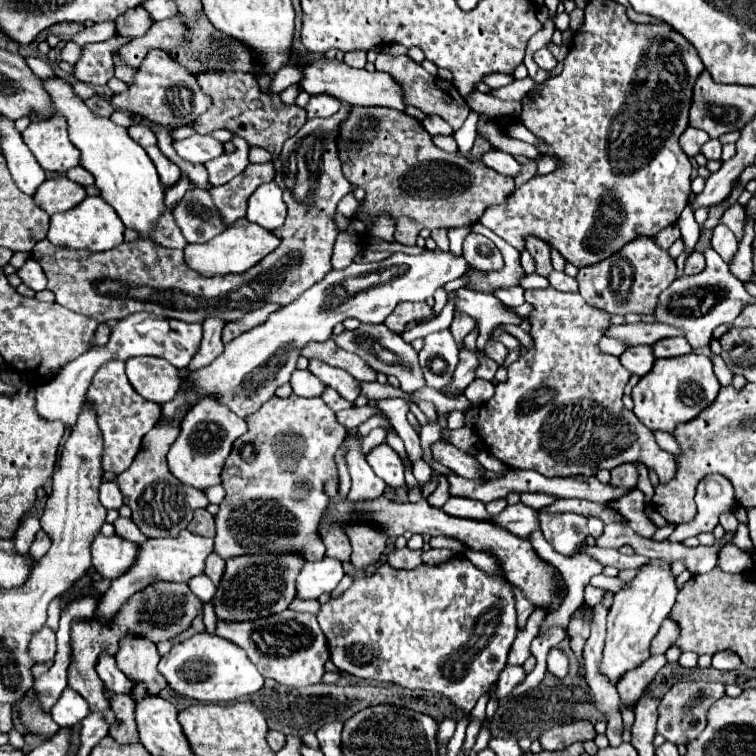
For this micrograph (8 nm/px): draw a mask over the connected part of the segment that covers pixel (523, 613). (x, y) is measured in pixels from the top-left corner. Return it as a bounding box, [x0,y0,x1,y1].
[512,587,534,629]

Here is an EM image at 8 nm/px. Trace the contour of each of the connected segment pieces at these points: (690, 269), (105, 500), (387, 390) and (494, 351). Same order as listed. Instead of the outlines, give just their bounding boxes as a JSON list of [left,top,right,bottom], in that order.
[[684,253,704,275],[98,481,122,509],[362,383,410,399],[486,341,508,365]]

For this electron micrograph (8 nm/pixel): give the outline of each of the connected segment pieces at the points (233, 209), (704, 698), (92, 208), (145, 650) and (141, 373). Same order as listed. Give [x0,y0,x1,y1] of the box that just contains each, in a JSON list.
[[210,165,274,227],[658,681,724,745],[48,197,124,251],[116,635,166,695],[126,357,178,403]]

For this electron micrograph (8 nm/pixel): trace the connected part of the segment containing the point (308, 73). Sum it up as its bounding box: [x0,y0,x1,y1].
[298,59,404,111]

